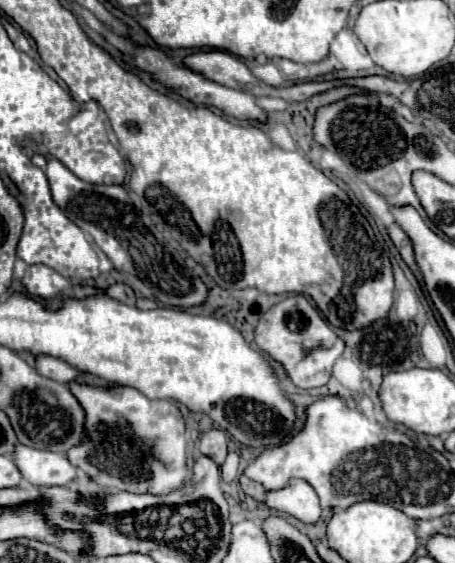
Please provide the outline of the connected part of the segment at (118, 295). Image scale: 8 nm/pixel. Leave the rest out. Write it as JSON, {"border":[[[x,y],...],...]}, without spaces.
{"border":[[[116,283],[116,285],[108,287],[108,291],[106,291],[106,293],[108,293],[110,297],[114,297],[114,299],[118,299],[118,301],[126,303],[126,305],[134,305],[134,303],[136,303],[134,291],[132,291],[128,285],[124,285],[124,283]]]}

